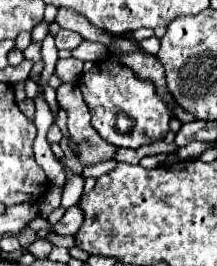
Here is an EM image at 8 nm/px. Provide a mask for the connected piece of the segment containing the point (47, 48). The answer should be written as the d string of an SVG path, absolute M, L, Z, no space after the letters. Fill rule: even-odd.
M49 33L43 40L43 61L45 61L45 71L41 73L41 77L43 77L45 81L49 81L51 73L55 71L55 63L57 63L57 59L59 59L59 57L57 57L55 39L54 36Z

